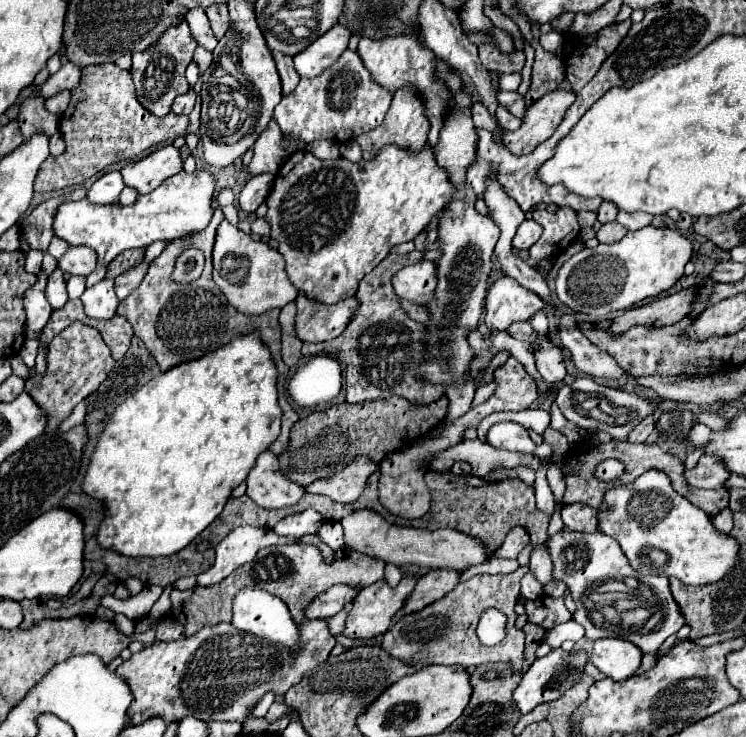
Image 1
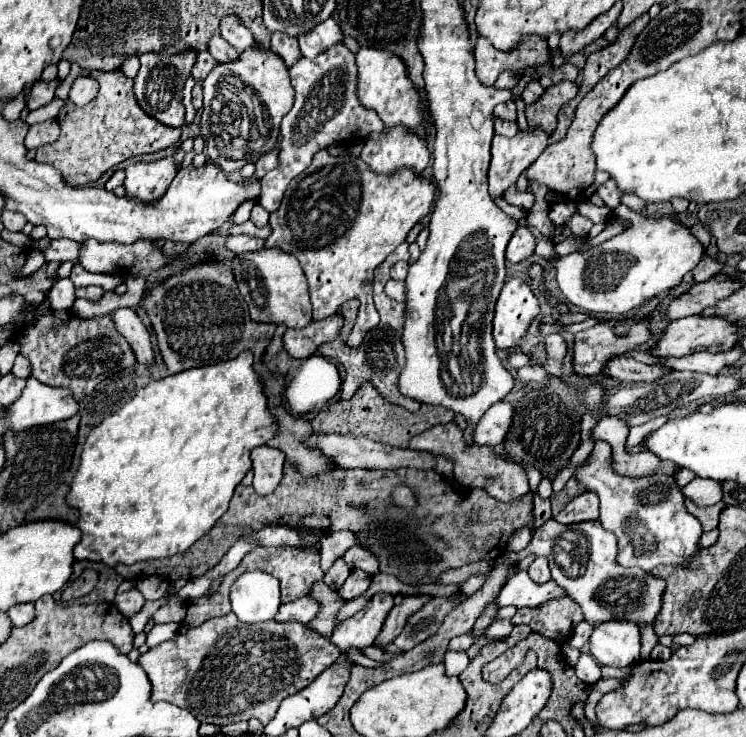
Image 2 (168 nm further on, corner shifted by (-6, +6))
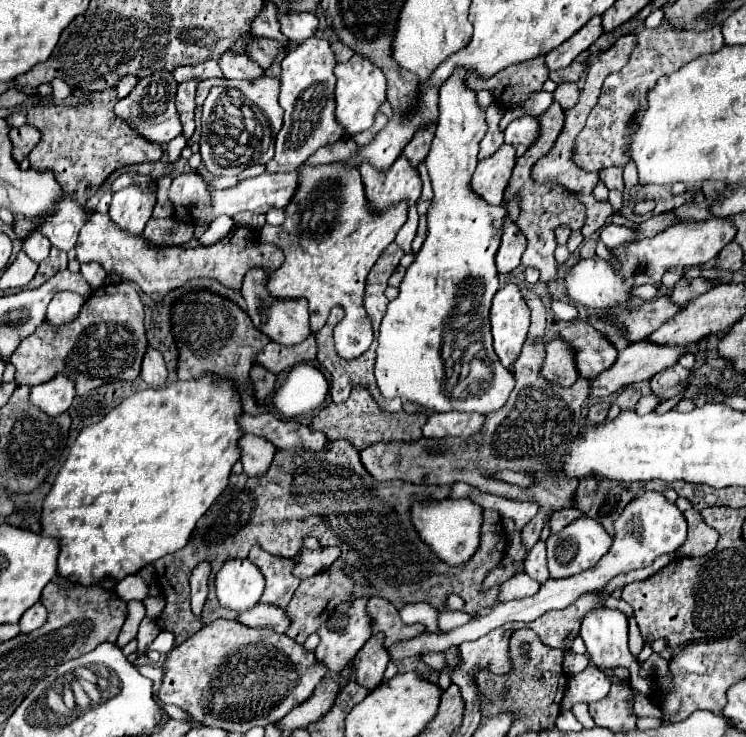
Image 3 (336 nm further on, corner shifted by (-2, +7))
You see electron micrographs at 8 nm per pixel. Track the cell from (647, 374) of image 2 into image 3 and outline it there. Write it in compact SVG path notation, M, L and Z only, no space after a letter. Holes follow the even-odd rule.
M573 321L557 333L573 351L579 377L593 379L601 371L609 369L617 359L617 349L591 325L583 321Z

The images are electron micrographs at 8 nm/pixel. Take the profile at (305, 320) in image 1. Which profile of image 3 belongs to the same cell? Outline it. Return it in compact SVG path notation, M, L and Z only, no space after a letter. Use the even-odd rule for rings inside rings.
M311 335L309 339L305 339L305 343L301 343L297 347L281 347L279 343L271 341L255 357L255 363L277 375L299 363L315 361L315 355L317 355L317 343L315 343L315 337Z

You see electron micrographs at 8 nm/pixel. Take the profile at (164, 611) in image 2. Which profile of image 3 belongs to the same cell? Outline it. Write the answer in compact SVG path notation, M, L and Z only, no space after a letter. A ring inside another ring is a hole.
M163 595L147 597L147 599L143 601L143 605L145 605L145 615L151 617L151 619L157 619L159 613L163 611L163 607L165 607L165 599L163 599Z

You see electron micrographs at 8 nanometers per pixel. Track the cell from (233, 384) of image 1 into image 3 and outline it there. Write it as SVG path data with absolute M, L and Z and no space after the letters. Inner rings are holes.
M191 379L191 381L177 381L173 385L167 385L163 389L145 389L137 391L129 399L125 399L121 405L111 409L99 423L83 429L79 437L75 439L67 461L59 469L55 483L51 485L51 491L43 499L43 511L41 511L41 535L59 539L59 567L57 573L65 577L71 583L91 587L99 585L103 579L113 579L119 583L123 577L137 573L145 565L175 553L177 549L183 549L189 541L189 535L195 527L195 523L203 517L203 513L213 505L213 501L221 495L221 491L227 487L227 479L231 473L231 467L235 461L239 461L237 453L237 439L243 435L241 427L237 427L237 411L241 411L241 399L225 387L225 383L215 385L211 379Z

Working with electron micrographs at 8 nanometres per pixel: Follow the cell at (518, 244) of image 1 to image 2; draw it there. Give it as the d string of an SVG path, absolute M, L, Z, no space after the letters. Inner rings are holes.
M519 226L507 244L507 260L521 262L535 252L535 236L527 226Z

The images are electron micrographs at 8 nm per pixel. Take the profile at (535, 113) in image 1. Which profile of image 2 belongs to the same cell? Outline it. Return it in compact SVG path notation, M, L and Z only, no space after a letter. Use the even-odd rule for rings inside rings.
M535 126L519 130L513 138L495 134L491 148L491 166L489 166L489 192L493 198L501 196L511 184L517 182L519 174L537 160L545 150L549 134Z

